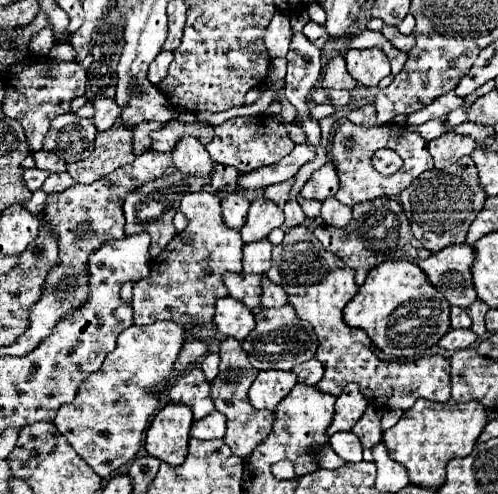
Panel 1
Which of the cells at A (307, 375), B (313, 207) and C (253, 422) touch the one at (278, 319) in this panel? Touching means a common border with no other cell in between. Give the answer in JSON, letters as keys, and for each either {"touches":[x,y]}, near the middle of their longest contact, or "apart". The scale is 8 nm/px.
{"A":{"touches":[302,362]},"B":"apart","C":{"touches":[248,357]}}

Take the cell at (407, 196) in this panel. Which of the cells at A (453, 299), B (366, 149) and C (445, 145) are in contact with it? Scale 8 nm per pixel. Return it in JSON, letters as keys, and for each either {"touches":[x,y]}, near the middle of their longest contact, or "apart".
{"A":{"touches":[447,246]},"B":{"touches":[413,180]},"C":{"touches":[452,163]}}

